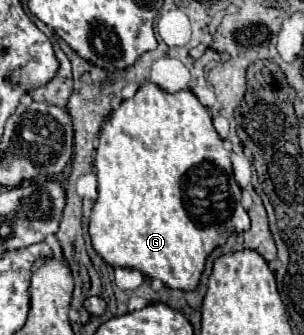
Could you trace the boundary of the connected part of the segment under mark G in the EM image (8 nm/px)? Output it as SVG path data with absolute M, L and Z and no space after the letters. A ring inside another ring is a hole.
M144 82L138 88L138 92L134 94L134 98L122 100L120 106L112 112L112 116L104 122L104 126L100 130L100 140L98 140L98 148L96 148L96 176L98 176L98 198L94 202L92 216L90 216L90 236L92 236L92 244L94 244L96 252L112 266L138 268L144 276L158 278L170 288L194 290L200 282L200 276L202 276L202 270L206 264L206 256L218 244L224 244L232 232L242 232L242 230L250 228L248 214L240 202L240 186L236 184L234 174L232 174L230 152L224 148L224 140L218 136L218 132L212 126L210 110L206 106L202 106L200 100L196 98L196 94L188 88L180 90L176 94L170 94L152 82Z

